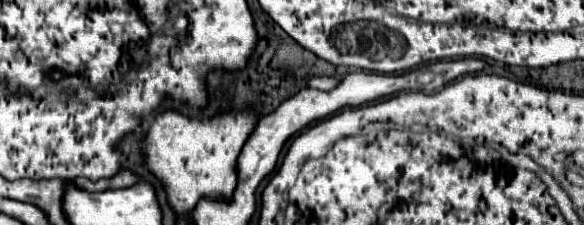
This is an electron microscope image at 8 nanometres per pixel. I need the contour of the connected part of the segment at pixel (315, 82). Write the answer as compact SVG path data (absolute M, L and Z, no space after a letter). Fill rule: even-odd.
M314 76L308 80L310 88L318 88L318 90L330 90L338 84L338 78L328 78L328 76Z

